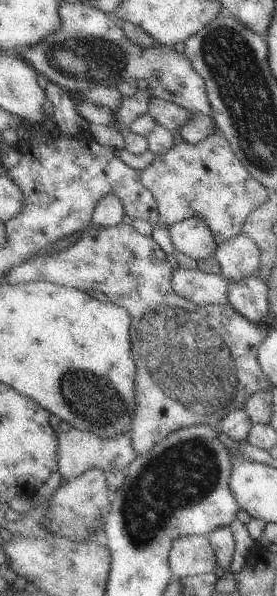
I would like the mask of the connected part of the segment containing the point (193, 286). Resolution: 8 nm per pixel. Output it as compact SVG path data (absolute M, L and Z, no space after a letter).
M179 267L174 277L174 288L182 296L202 306L230 304L229 282L219 274Z

